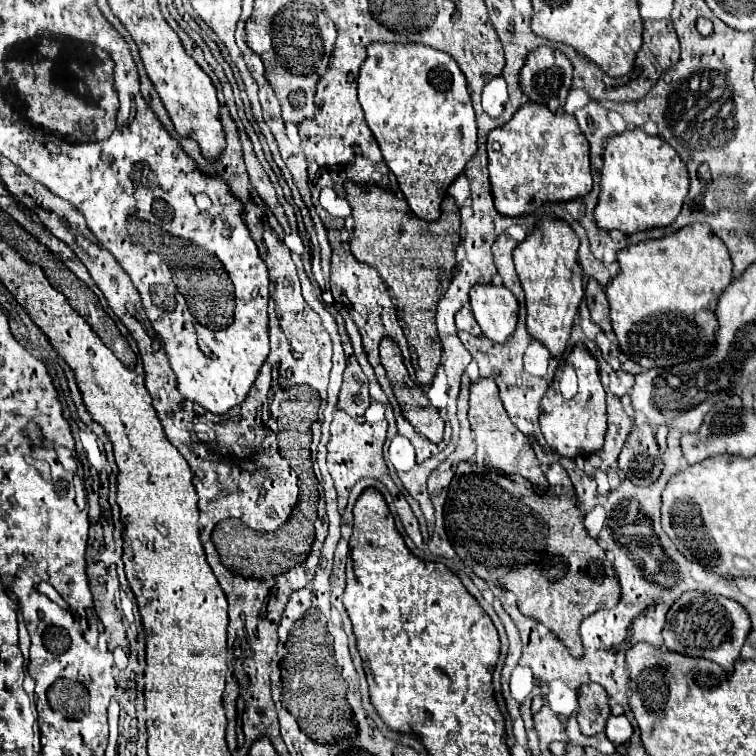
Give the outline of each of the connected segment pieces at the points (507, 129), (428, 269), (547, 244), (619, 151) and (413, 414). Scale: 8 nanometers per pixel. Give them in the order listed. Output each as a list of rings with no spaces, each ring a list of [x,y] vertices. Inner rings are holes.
[[[526,102],[510,122],[488,134],[486,146],[494,206],[500,214],[532,214],[544,204],[568,202],[592,190],[588,140],[564,110],[550,112],[542,104]]]
[[[344,182],[344,190],[354,218],[350,250],[360,262],[376,268],[382,276],[398,310],[400,328],[408,340],[416,380],[418,384],[430,384],[440,362],[440,340],[436,334],[434,314],[456,266],[460,216],[456,212],[442,212],[438,220],[426,222],[410,210],[404,198],[396,198],[388,188]]]
[[[542,216],[534,232],[514,248],[514,266],[526,294],[528,334],[532,334],[534,340],[542,342],[554,358],[560,358],[564,354],[574,318],[584,300],[584,278],[576,258],[578,244],[578,236],[564,220]]]
[[[640,128],[608,138],[604,166],[600,170],[600,198],[594,208],[596,224],[602,230],[634,234],[654,226],[670,226],[686,196],[688,170],[668,142],[658,136],[648,136]]]
[[[384,338],[384,342],[380,342],[380,362],[382,366],[386,368],[386,374],[388,374],[388,380],[392,384],[392,390],[394,390],[394,396],[400,404],[400,410],[404,414],[404,418],[416,428],[416,432],[432,442],[440,442],[442,440],[442,432],[444,432],[444,420],[440,418],[438,410],[430,404],[430,400],[426,398],[426,394],[420,390],[420,386],[410,378],[404,362],[402,362],[402,354],[400,354],[400,348],[396,346],[396,342],[392,342],[390,338]]]

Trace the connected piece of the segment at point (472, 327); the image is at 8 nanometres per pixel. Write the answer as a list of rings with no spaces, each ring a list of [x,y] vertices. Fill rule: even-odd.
[[[464,306],[464,308],[460,308],[460,310],[456,312],[456,328],[458,328],[458,330],[466,330],[466,332],[470,332],[470,334],[474,334],[474,336],[482,336],[482,330],[480,330],[478,322],[474,320],[472,310],[470,310],[468,306]]]

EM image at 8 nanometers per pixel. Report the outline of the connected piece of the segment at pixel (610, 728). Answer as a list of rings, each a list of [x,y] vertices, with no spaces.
[[[610,716],[606,722],[606,728],[604,728],[604,734],[614,746],[620,746],[620,744],[630,740],[632,726],[626,720],[626,716]]]

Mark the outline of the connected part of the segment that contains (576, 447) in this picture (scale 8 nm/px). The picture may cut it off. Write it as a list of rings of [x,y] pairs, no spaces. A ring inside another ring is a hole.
[[[578,344],[570,354],[568,362],[574,366],[578,374],[578,394],[572,400],[564,400],[558,388],[558,380],[554,380],[540,402],[540,428],[552,450],[566,458],[588,456],[604,446],[606,434],[606,390],[600,384],[598,362],[590,356],[584,344]]]

